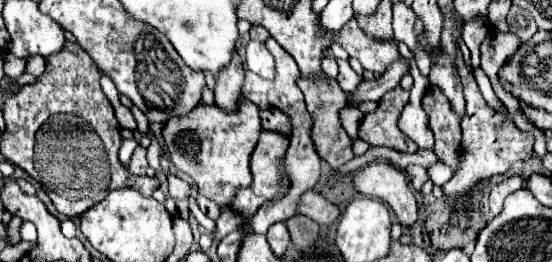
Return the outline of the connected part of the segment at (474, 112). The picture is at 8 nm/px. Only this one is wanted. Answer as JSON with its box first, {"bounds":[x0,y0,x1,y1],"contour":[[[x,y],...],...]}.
{"bounds":[444,50,534,204],"contour":[[[460,50],[456,52],[456,70],[460,74],[460,80],[462,80],[462,86],[464,86],[464,100],[466,100],[466,112],[462,116],[462,154],[464,154],[464,162],[460,164],[454,178],[444,184],[444,196],[450,198],[452,202],[460,204],[460,202],[466,202],[466,198],[462,198],[460,192],[468,190],[474,182],[478,182],[486,176],[508,172],[508,168],[516,160],[522,160],[526,154],[530,154],[534,138],[530,134],[518,130],[514,126],[512,118],[504,118],[502,114],[494,112],[490,106],[486,106],[486,100],[482,98],[482,94],[478,90],[476,78],[474,78],[472,70],[466,66],[464,56],[462,56]]]}

